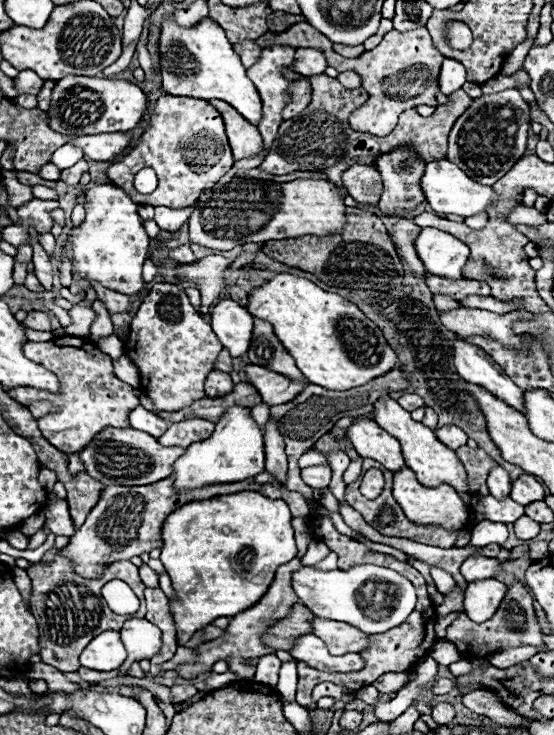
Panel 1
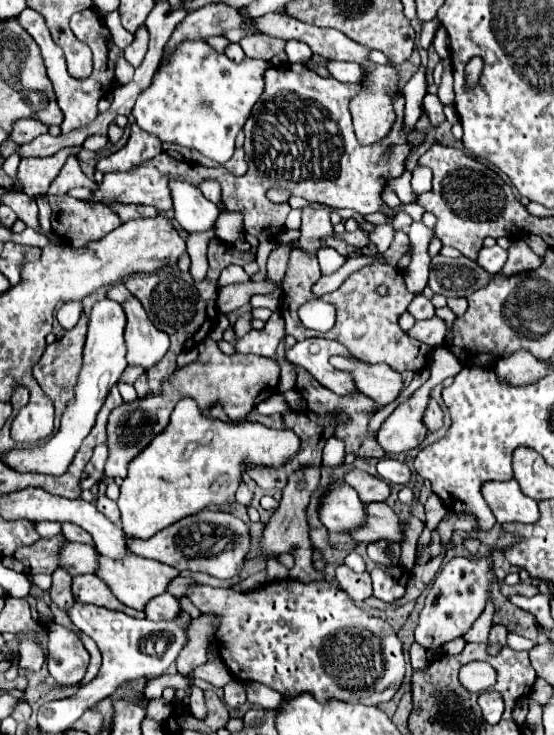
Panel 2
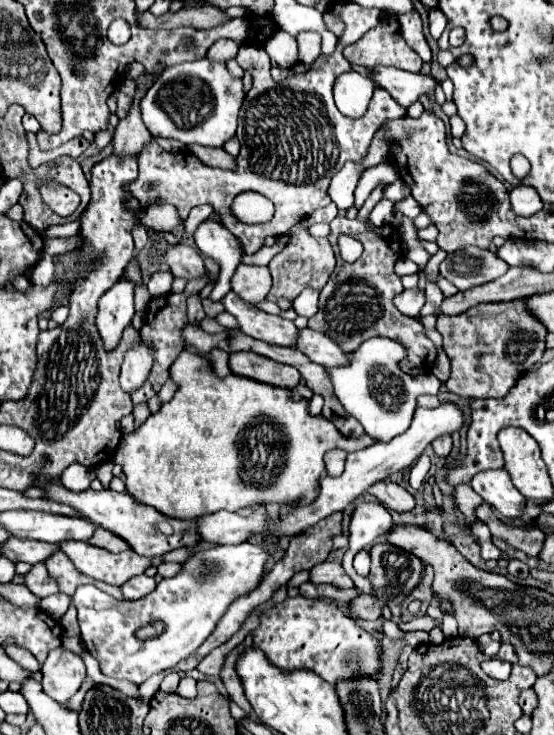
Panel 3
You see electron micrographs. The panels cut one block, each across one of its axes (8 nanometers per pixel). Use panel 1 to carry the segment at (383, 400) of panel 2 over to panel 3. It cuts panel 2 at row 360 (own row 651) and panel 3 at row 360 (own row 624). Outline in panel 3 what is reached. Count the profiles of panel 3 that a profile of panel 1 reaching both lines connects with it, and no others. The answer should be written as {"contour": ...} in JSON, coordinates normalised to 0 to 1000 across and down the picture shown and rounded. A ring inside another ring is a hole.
{"contour":[[[560,446],[542,449],[538,476],[549,479],[563,493],[588,498],[588,501],[632,495],[632,482],[610,473],[610,468],[596,463],[592,457],[581,457],[581,452],[567,452]]]}

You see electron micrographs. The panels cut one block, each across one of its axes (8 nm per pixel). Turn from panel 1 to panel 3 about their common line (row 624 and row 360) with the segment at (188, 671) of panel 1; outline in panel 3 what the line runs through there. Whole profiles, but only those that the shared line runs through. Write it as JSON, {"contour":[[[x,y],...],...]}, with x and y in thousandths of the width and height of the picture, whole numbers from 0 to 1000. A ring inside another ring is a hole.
{"contour":[[[419,479],[412,498],[426,512],[480,517],[480,522],[498,522],[502,528],[531,528],[542,520],[542,506],[534,501],[502,495],[458,479]]]}

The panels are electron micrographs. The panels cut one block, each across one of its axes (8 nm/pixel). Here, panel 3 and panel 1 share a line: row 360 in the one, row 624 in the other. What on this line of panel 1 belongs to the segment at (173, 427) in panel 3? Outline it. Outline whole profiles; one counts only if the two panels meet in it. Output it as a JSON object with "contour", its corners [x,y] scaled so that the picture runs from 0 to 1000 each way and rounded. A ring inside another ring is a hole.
{"contour":[[[444,667],[430,672],[408,672],[401,678],[375,678],[357,683],[339,683],[292,710],[292,767],[307,781],[310,800],[318,814],[303,822],[303,830],[314,841],[321,857],[321,873],[336,876],[343,865],[386,846],[390,841],[419,841],[462,819],[480,808],[487,795],[495,792],[498,776],[509,767],[520,767],[534,759],[538,746],[531,735],[531,721],[523,713],[523,694],[520,686],[509,680],[487,680],[469,669]]]}

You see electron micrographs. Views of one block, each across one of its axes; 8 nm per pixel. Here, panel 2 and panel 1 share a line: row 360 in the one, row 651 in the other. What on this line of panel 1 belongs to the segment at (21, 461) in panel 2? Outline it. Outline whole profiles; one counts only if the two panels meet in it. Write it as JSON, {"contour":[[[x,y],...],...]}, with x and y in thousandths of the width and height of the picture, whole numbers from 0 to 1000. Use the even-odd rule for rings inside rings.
{"contour":[[[202,857],[177,863],[177,868],[170,868],[144,890],[144,906],[173,914],[213,912],[224,898],[227,898],[227,882],[217,871],[217,863]]]}

